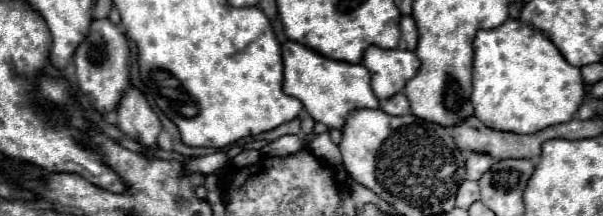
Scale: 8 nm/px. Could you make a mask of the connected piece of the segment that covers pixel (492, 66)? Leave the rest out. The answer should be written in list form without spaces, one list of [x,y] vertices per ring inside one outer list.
[[[516,19],[494,29],[480,29],[474,37],[472,95],[474,115],[498,131],[536,133],[550,125],[570,121],[586,93],[580,69],[566,63],[562,53],[532,27]]]

